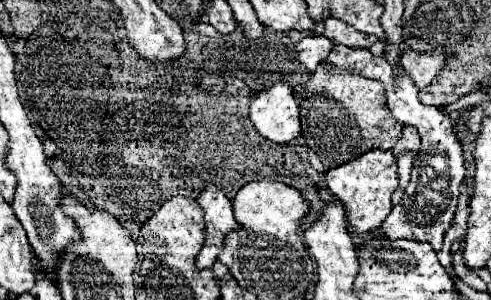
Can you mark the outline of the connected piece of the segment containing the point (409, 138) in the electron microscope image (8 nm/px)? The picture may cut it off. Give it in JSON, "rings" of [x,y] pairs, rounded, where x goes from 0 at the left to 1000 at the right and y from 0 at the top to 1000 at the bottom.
{"rings":[[[823,420],[819,427],[819,447],[815,447],[815,467],[807,473],[802,487],[802,520],[811,527],[823,500],[851,500],[855,493],[855,453],[847,440],[847,427],[835,427],[835,420]]]}

